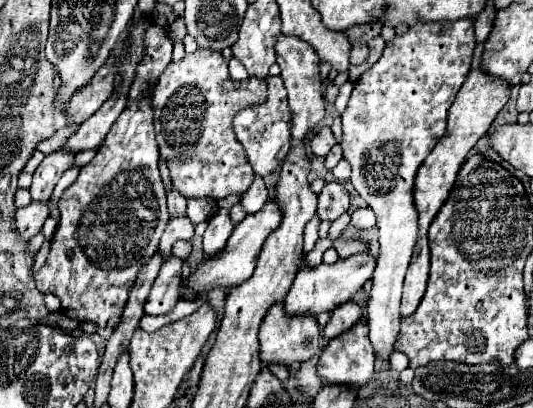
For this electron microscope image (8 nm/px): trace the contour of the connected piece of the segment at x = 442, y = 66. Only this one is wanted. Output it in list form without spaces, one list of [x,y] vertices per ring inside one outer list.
[[[464,17],[460,21],[420,21],[418,25],[408,27],[404,35],[396,35],[392,41],[386,43],[386,49],[378,59],[378,63],[374,63],[368,71],[364,71],[362,77],[356,81],[348,107],[342,113],[340,145],[344,151],[344,159],[352,165],[350,181],[358,191],[358,195],[376,213],[380,229],[380,255],[372,277],[372,291],[366,307],[370,341],[380,357],[390,357],[394,353],[396,333],[400,329],[402,283],[418,239],[418,211],[412,201],[416,171],[430,155],[434,145],[440,141],[440,137],[446,133],[446,113],[458,89],[466,81],[474,47],[476,47],[474,19]]]

